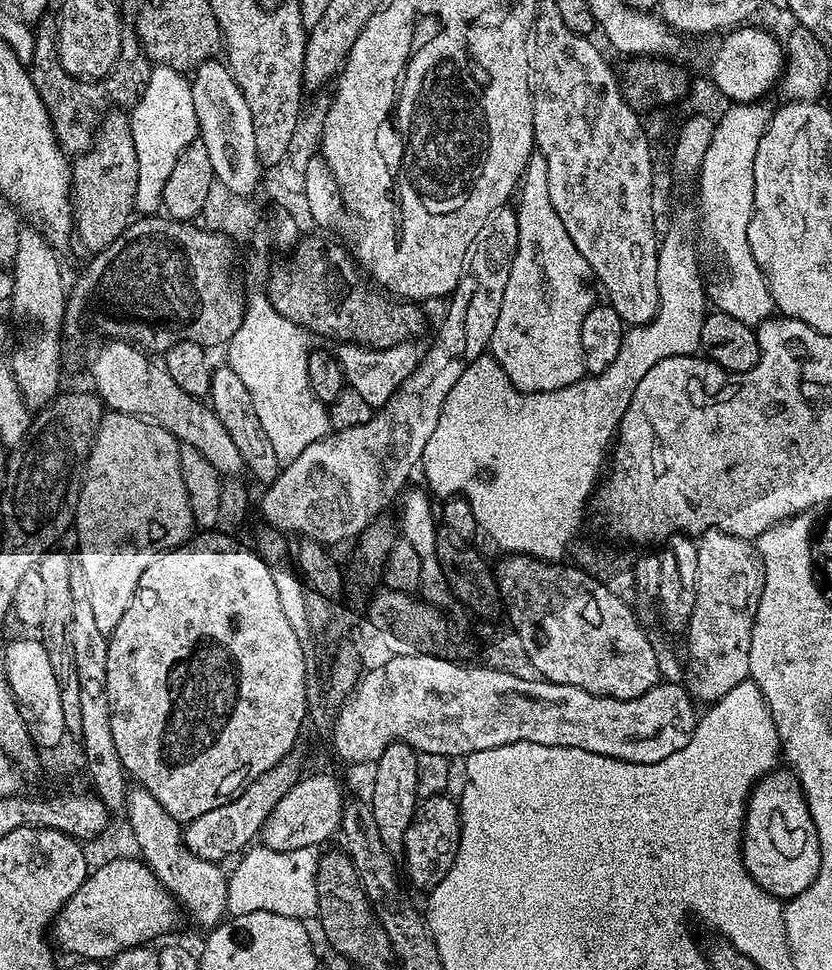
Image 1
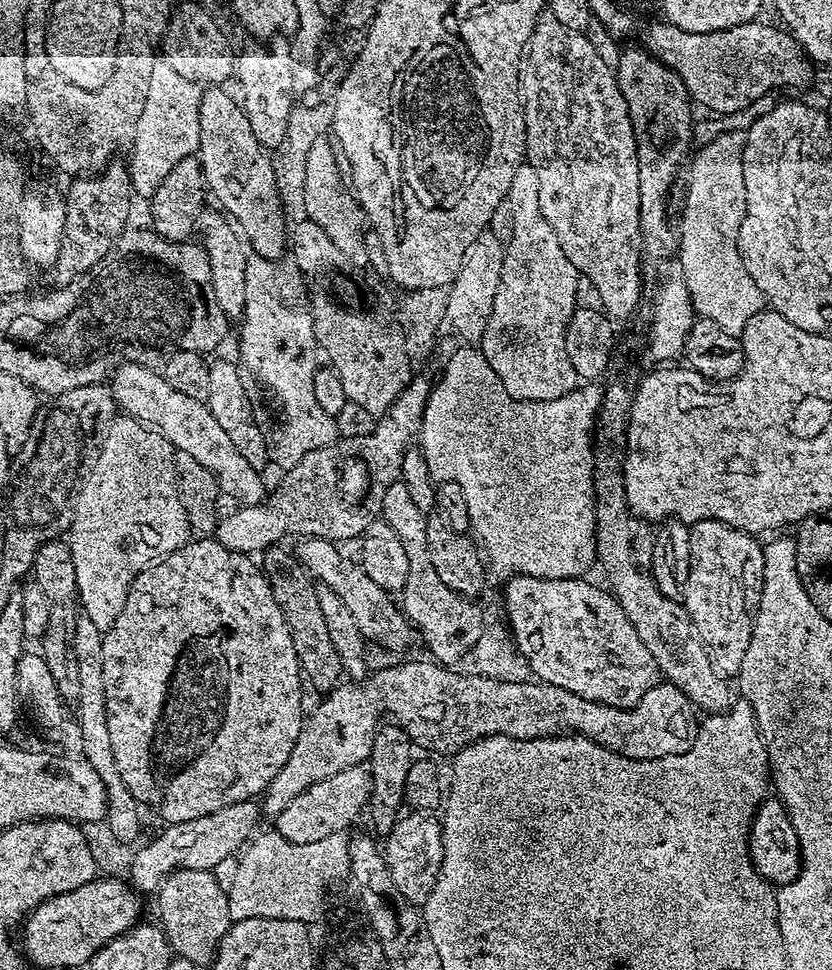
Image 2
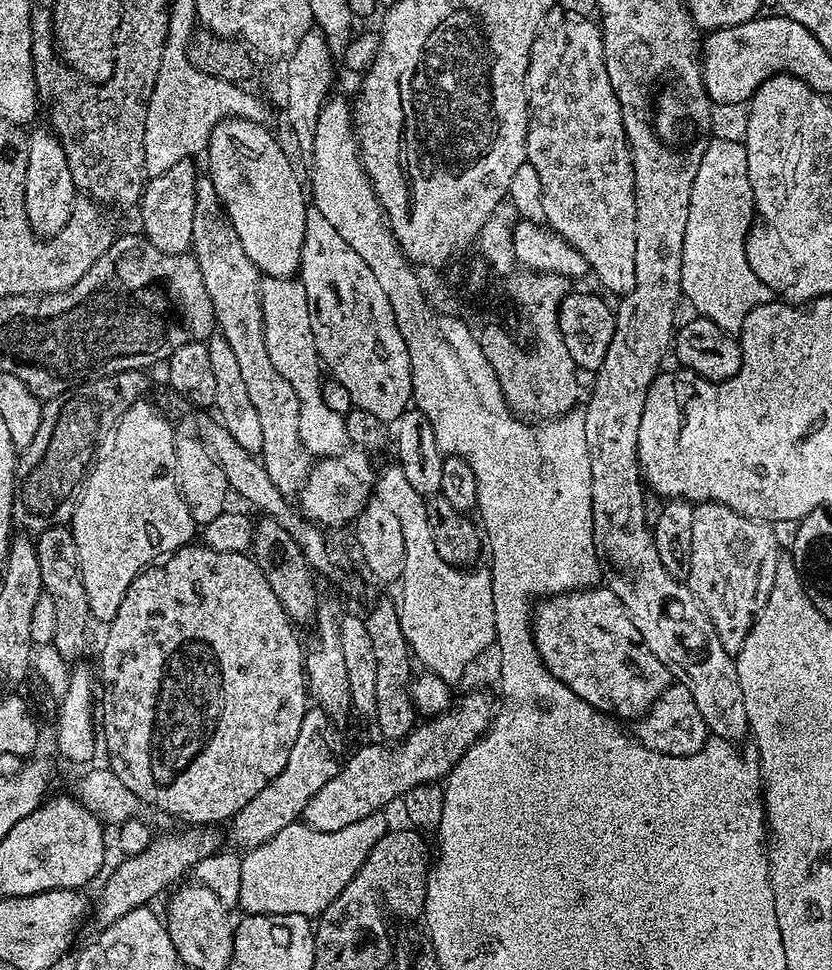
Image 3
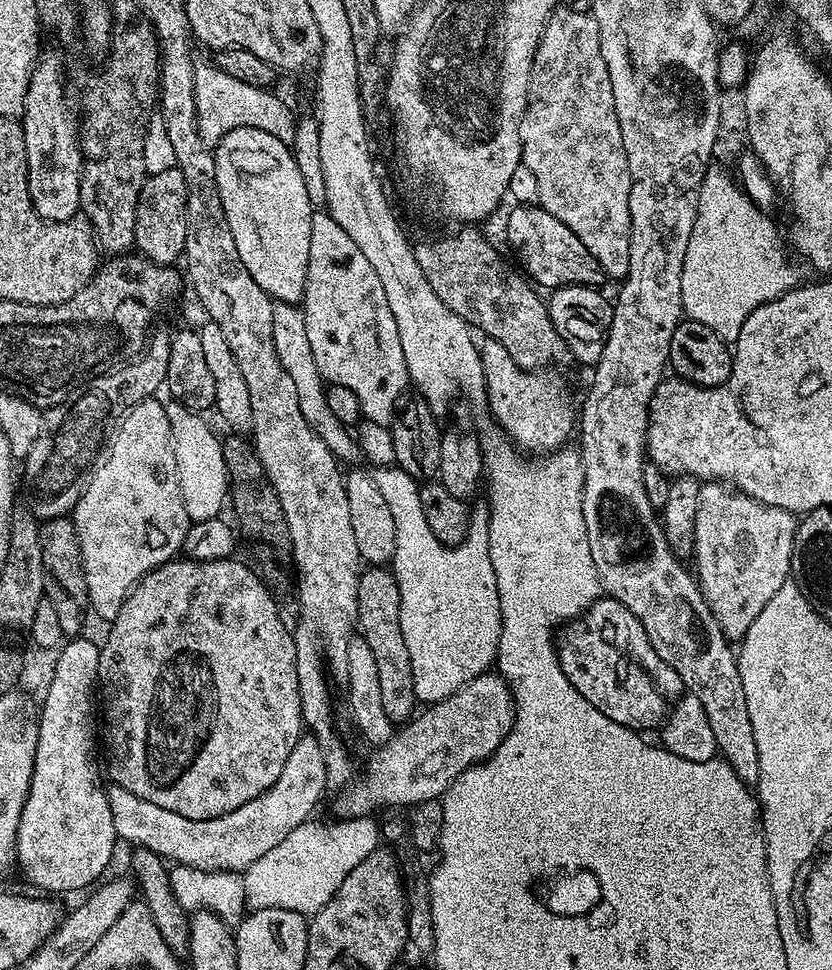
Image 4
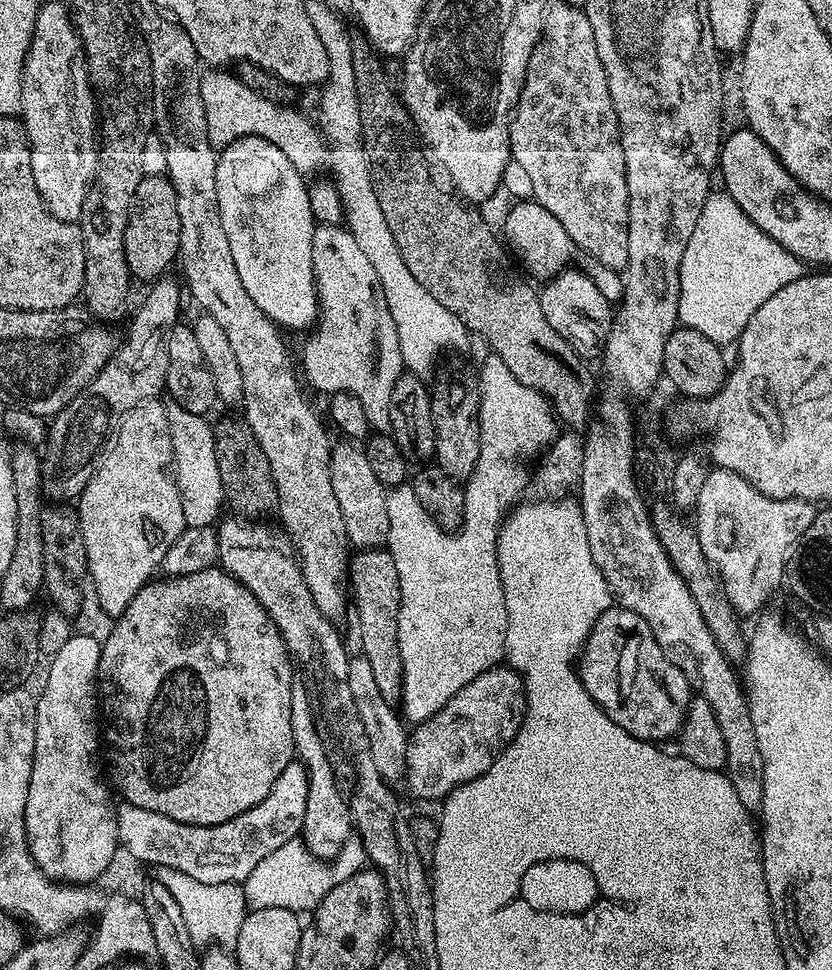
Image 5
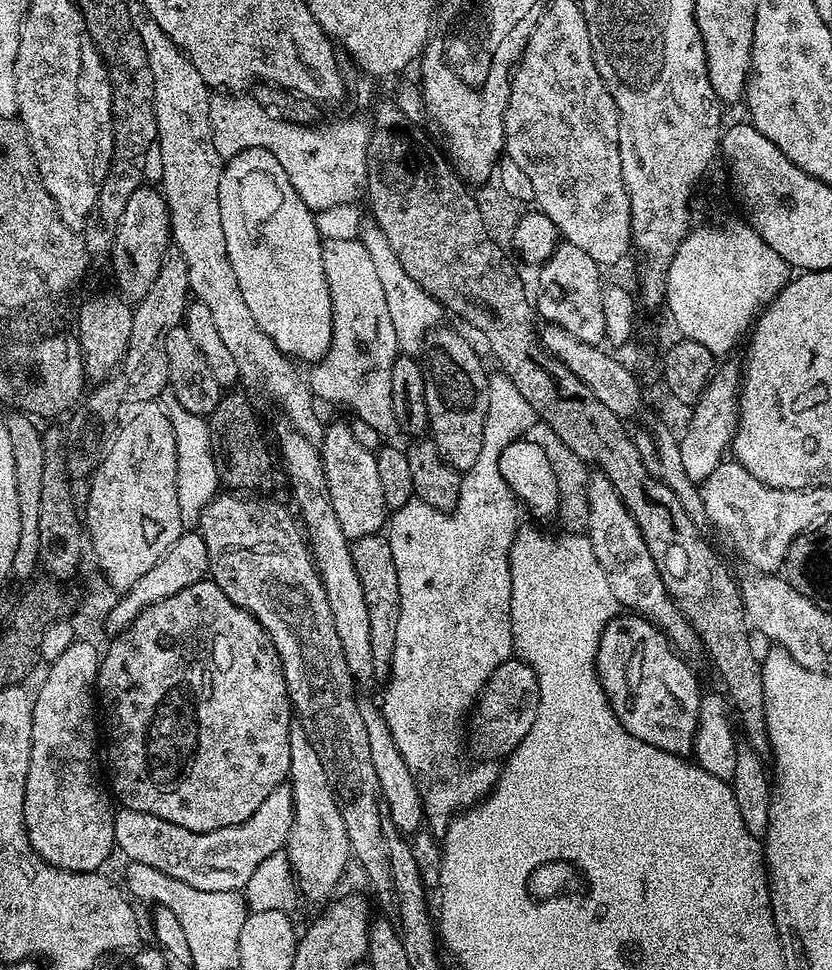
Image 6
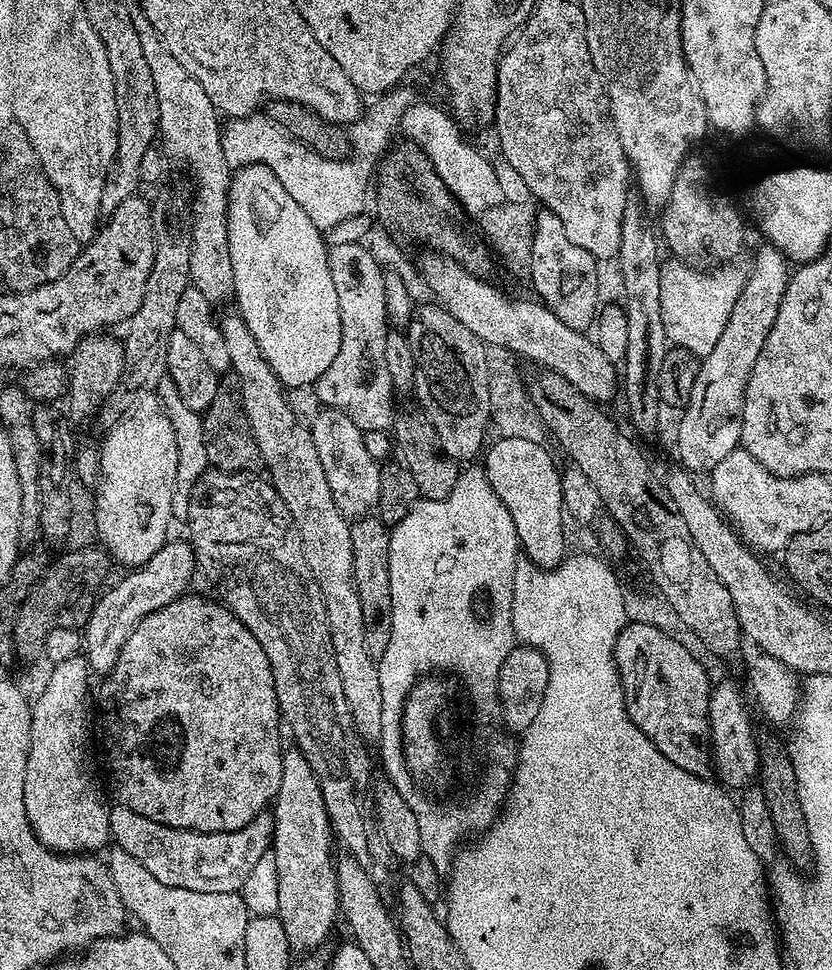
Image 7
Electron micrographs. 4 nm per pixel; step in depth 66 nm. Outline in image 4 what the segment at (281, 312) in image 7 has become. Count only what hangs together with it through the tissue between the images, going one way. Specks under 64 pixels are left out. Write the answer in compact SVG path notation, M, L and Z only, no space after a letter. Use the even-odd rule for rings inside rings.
M235 128L216 145L214 155L222 210L242 266L273 301L303 301L314 209L291 147L266 130Z

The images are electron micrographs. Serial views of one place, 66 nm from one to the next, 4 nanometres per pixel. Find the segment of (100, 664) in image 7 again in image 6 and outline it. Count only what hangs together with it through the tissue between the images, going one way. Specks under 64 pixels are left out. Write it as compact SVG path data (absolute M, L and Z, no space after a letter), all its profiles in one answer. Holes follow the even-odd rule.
M199 531L181 532L174 546L170 546L170 550L166 550L166 554L162 554L162 558L158 558L158 562L154 562L154 566L150 566L150 570L146 570L146 574L142 574L142 578L138 578L138 582L134 582L134 586L130 586L127 592L119 597L104 622L105 629L112 634L126 631L130 622L134 622L134 618L138 618L138 614L146 606L154 606L154 602L170 598L170 594L178 594L178 590L186 590L186 586L194 586L194 582L207 576L206 542L201 538Z

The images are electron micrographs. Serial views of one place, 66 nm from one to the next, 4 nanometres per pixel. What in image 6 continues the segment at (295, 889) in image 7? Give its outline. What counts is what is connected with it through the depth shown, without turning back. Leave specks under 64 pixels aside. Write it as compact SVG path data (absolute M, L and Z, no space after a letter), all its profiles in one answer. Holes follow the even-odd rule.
M298 722L290 726L290 770L288 780L294 798L294 822L286 851L296 878L299 891L308 900L327 901L333 895L336 883L344 876L344 867L350 861L350 838L346 834L346 822L342 822L340 803L322 770L322 758L310 742L306 730Z

